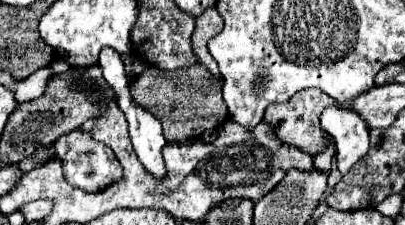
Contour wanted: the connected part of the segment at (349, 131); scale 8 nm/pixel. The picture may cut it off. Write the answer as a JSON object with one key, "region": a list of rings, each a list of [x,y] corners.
{"region":[[[326,108],[320,116],[321,127],[337,142],[337,166],[341,174],[361,160],[369,150],[369,128],[351,109]]]}

